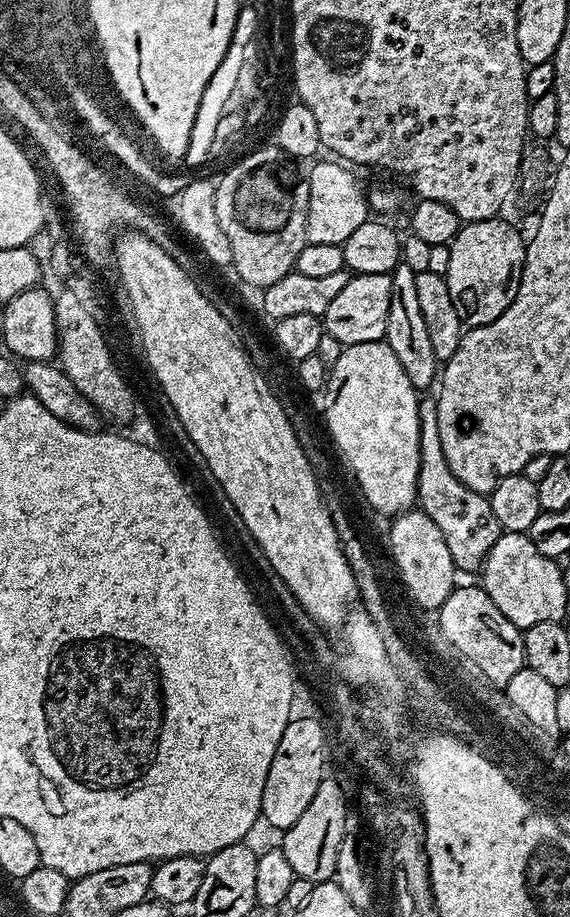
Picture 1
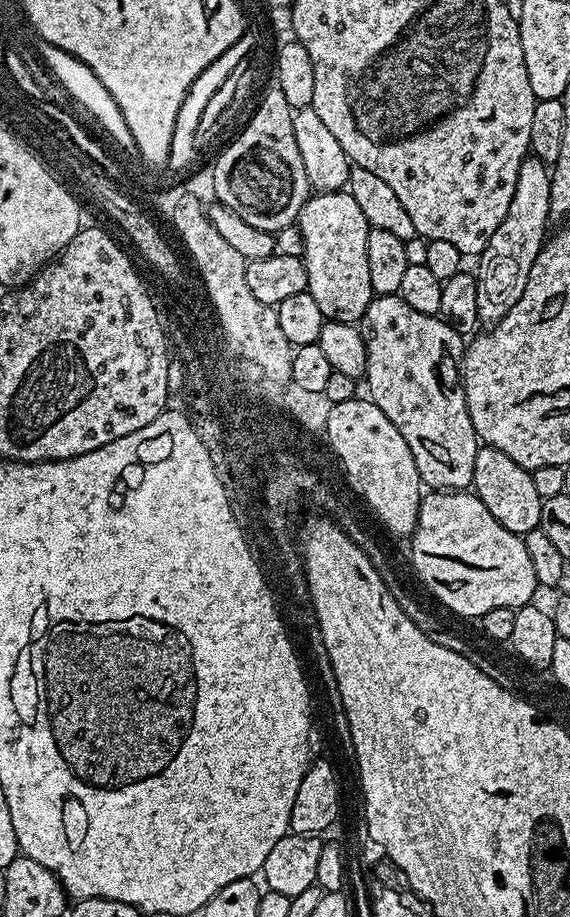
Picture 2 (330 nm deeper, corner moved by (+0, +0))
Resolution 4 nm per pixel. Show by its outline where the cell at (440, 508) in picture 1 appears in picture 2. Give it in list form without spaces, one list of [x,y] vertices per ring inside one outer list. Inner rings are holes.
[[[398,294],[395,296],[373,295],[362,321],[366,342],[366,370],[368,392],[372,403],[394,422],[394,426],[406,438],[410,454],[414,454],[414,466],[418,466],[421,485],[428,490],[462,492],[472,488],[474,458],[478,441],[470,422],[470,414],[464,397],[462,361],[466,340],[451,328],[440,316],[418,314]]]

